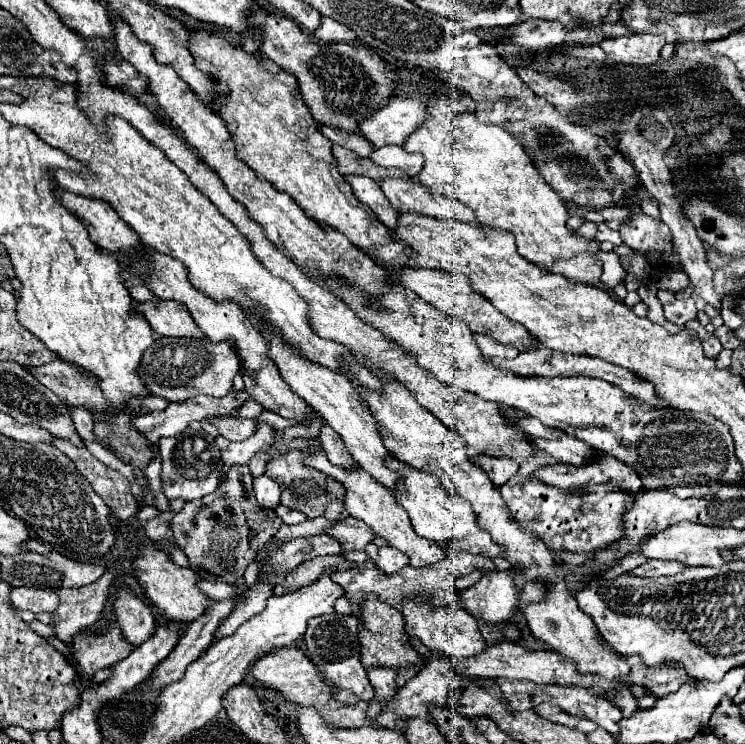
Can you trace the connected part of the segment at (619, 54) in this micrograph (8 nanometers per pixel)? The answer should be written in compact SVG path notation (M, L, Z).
M634 34L628 38L608 38L600 44L606 58L624 66L650 66L660 58L664 36L660 34Z

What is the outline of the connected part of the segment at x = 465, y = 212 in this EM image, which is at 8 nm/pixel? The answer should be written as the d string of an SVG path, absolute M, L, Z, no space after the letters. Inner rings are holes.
M384 178L380 182L380 188L384 190L394 210L398 212L404 210L404 212L426 214L432 218L452 218L460 222L472 222L474 226L478 224L472 210L468 210L468 206L456 200L444 198L440 194L430 194L430 190L418 182Z

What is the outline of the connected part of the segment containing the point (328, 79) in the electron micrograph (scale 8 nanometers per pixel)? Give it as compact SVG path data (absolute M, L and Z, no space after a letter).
M252 12L250 22L264 34L264 54L274 60L282 70L296 76L302 100L312 112L312 118L322 126L332 126L350 134L360 134L356 126L372 110L378 110L394 96L398 82L392 66L382 60L374 50L352 44L320 44L302 32L290 18L268 12Z

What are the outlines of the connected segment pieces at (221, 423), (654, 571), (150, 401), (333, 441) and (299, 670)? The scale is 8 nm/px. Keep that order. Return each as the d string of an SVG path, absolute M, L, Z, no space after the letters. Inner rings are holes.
M214 418L210 420L216 428L220 428L220 434L232 442L242 442L256 434L258 430L258 420L248 420L248 418Z
M648 560L646 564L632 570L634 576L666 576L666 574L678 574L684 566L680 562L668 562L668 560Z
M148 396L144 398L144 402L132 402L132 406L144 406L144 414L146 412L156 412L156 410L162 410L164 406L168 406L170 402L160 398L160 396Z
M322 424L320 440L324 442L326 456L332 464L336 464L336 466L356 466L356 460L350 456L348 448L344 446L344 440L328 424Z
M280 648L276 652L270 652L268 656L254 662L250 672L256 680L264 682L268 688L278 690L288 702L318 708L318 712L324 716L324 720L330 726L342 726L342 728L372 726L372 728L380 728L380 724L376 720L366 716L368 702L358 702L356 706L348 706L346 702L336 702L336 698L332 698L332 690L328 690L328 682L324 682L324 674L320 674L320 670L316 670L316 664L296 648Z

